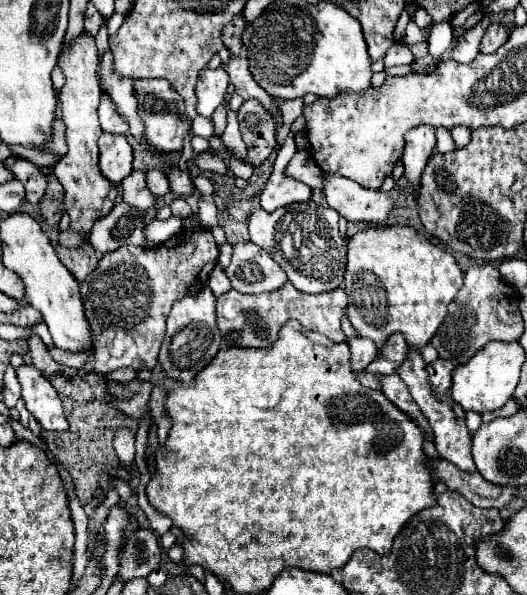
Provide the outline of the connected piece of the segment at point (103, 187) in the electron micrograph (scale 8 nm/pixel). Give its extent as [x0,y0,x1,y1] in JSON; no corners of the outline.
[55,31,119,231]

